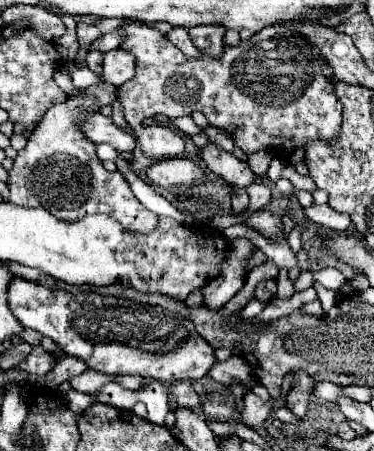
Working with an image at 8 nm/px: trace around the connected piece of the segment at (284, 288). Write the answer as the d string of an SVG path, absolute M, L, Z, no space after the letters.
M283 268L279 271L279 275L277 277L277 294L275 295L275 298L289 298L294 293L294 285L290 281L288 277L288 270Z

